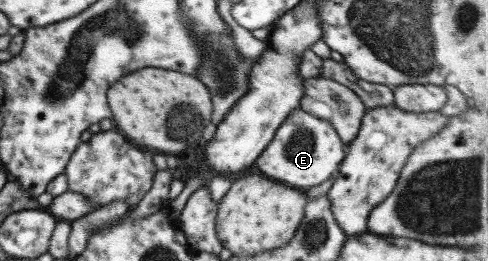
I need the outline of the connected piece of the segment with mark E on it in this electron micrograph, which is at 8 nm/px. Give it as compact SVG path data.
M299 107L293 109L277 128L270 143L254 160L259 172L265 176L301 188L311 188L329 179L337 172L345 149L334 128L326 121L315 118Z

